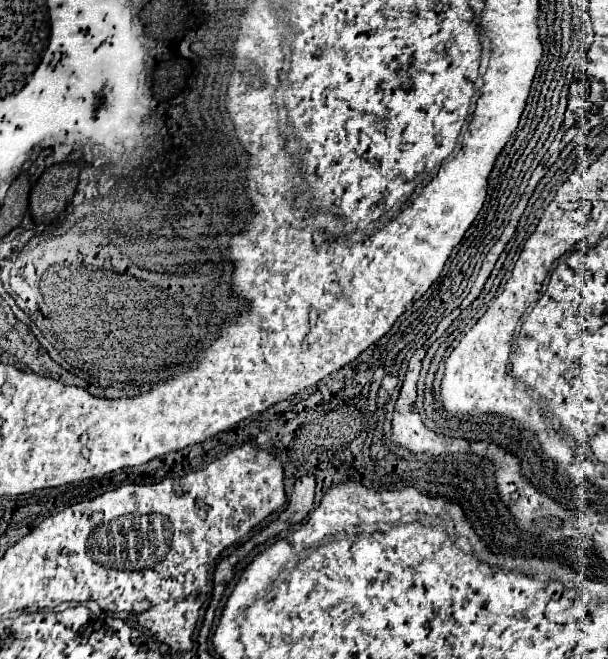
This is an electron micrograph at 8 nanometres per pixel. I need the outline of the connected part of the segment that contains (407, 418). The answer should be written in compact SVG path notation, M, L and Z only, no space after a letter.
M442 332L432 334L432 336L424 342L424 346L410 358L408 370L406 370L406 378L404 378L402 388L400 388L400 396L398 396L396 404L394 404L394 414L392 414L392 442L404 446L404 448L410 450L412 454L418 454L418 452L420 452L420 454L428 454L428 456L440 456L441 454L470 452L470 444L468 444L468 442L458 440L458 438L446 438L446 436L442 436L442 434L436 434L436 432L428 430L428 428L422 424L422 420L420 420L420 416L418 416L418 412L416 412L416 408L414 408L414 402L416 402L416 382L418 382L422 358L424 358L428 346L430 346L436 338L440 338L440 334L442 334Z

